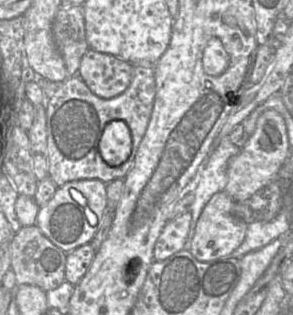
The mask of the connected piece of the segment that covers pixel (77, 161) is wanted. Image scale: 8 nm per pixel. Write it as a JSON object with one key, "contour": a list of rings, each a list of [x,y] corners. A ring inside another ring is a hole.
{"contour":[[[134,63],[132,80],[128,88],[120,95],[104,99],[96,96],[79,76],[69,76],[46,104],[47,149],[49,158],[49,177],[61,186],[66,182],[81,179],[99,179],[104,183],[115,179],[123,179],[131,169],[151,118],[156,94],[154,65],[149,63]],[[112,120],[123,120],[132,135],[132,152],[129,158],[119,166],[110,166],[101,157],[98,144],[106,125]]]}

